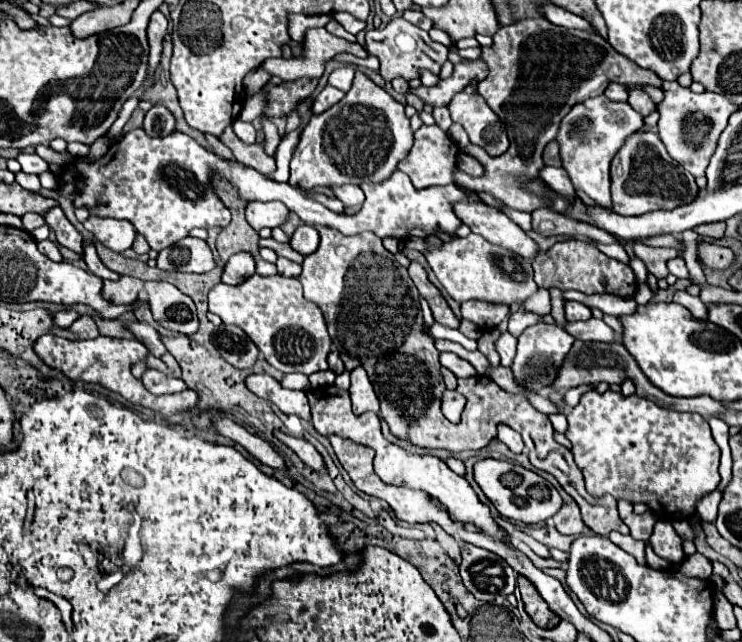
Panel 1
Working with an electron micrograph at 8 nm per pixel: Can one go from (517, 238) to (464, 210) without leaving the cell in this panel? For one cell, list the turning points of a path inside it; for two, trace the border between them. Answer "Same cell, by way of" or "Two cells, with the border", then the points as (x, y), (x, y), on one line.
Same cell, by way of (491, 221)

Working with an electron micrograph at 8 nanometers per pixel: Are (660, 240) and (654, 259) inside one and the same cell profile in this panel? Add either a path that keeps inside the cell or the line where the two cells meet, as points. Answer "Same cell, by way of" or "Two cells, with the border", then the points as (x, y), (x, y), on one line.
Two cells, with the border (634, 240), (635, 242), (644, 243), (644, 245), (648, 245), (648, 247), (677, 249), (677, 251), (679, 251), (680, 256)

